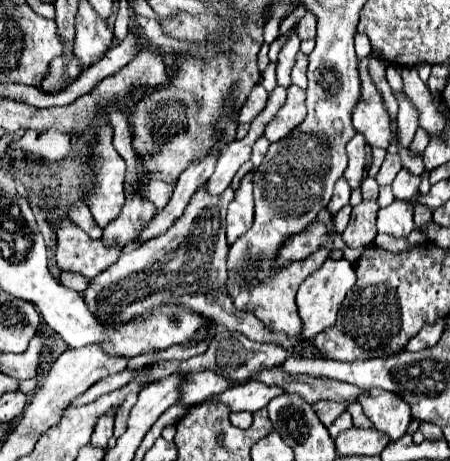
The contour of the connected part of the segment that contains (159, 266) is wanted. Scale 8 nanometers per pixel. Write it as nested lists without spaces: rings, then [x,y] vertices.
[[[204,183],[192,195],[182,217],[176,219],[176,223],[166,233],[124,251],[116,263],[90,279],[84,291],[84,303],[90,313],[102,323],[116,325],[128,323],[158,305],[182,305],[186,309],[198,311],[216,325],[222,325],[230,331],[240,331],[254,341],[274,341],[286,349],[300,347],[304,351],[302,357],[314,357],[316,351],[312,351],[306,341],[268,331],[264,323],[256,319],[256,315],[250,311],[238,311],[224,291],[224,267],[228,253],[224,219],[234,195],[236,193],[232,187],[220,195],[208,195],[208,185]]]

